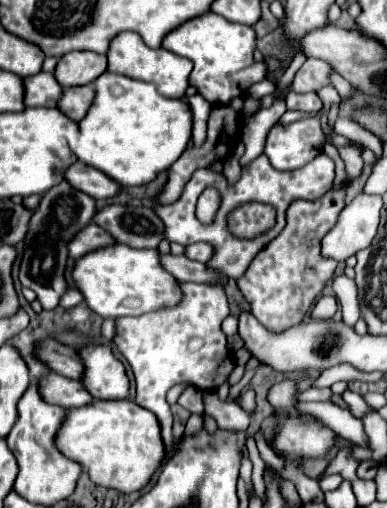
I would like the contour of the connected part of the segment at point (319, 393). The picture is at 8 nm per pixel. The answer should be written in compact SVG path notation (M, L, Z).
M309 388L305 392L299 392L299 400L329 400L331 390L329 388Z

